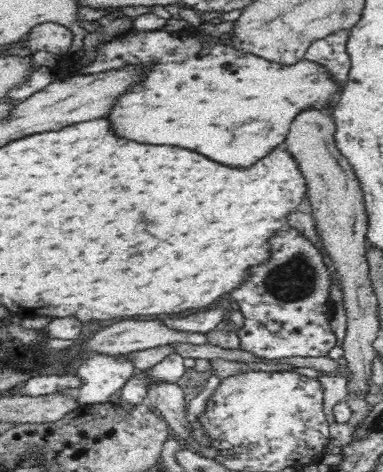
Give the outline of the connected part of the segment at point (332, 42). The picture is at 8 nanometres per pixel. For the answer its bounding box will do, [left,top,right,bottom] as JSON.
[304,29,351,89]

